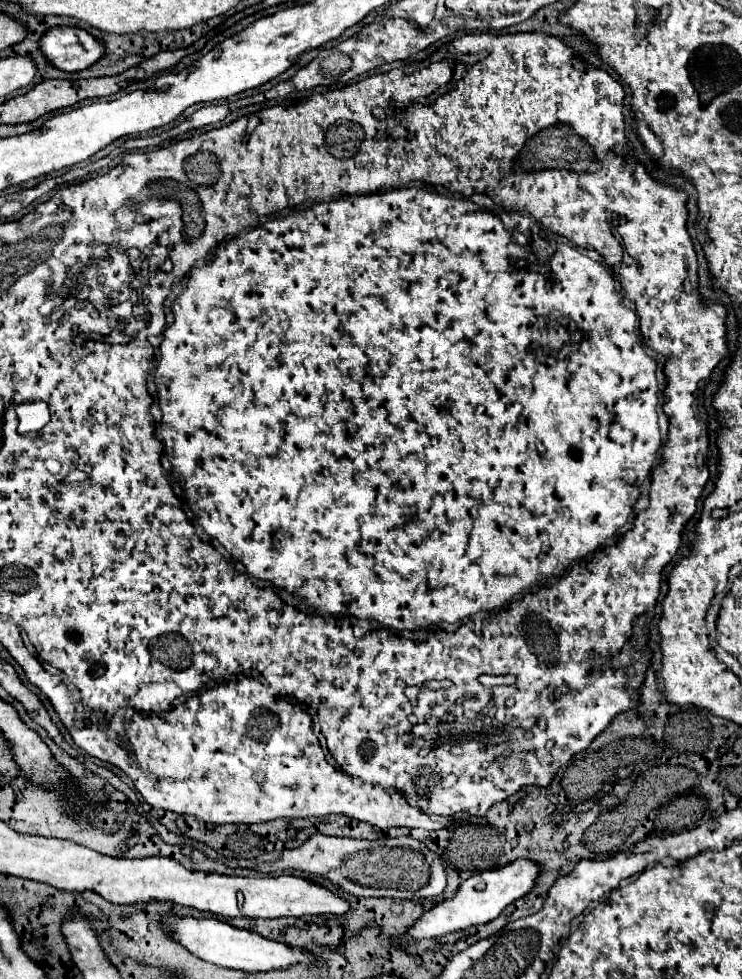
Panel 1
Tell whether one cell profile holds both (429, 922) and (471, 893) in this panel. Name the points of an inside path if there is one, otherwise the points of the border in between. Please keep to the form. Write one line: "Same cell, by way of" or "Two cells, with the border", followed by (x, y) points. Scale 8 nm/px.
Same cell, by way of (455, 920)

